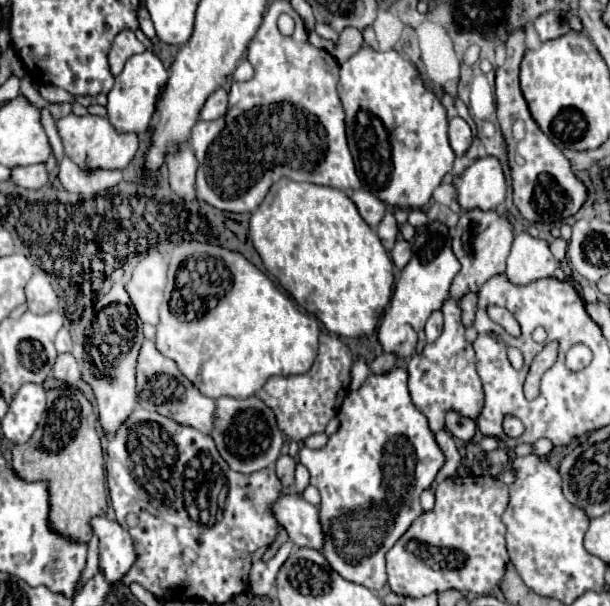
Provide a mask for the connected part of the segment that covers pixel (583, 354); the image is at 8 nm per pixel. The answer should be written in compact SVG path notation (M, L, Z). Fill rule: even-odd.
M576 344L568 350L566 354L566 366L570 370L582 370L584 366L588 366L592 360L592 350L584 344Z

